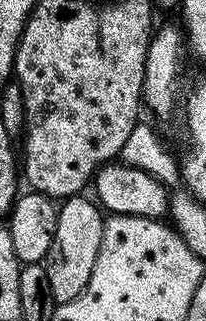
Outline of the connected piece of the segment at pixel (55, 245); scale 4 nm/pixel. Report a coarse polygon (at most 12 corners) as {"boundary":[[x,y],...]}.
{"boundary":[[77,193],[57,207],[43,263],[57,304],[87,288],[106,215]]}

